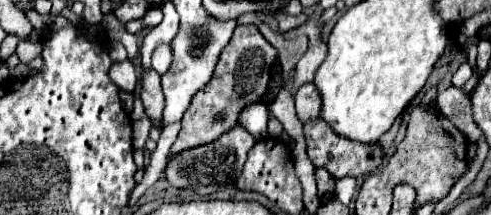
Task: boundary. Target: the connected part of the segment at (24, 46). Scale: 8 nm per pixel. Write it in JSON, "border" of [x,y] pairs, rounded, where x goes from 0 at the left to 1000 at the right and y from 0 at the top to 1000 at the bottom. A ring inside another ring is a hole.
{"border":[[[51,177],[41,191],[33,228],[33,251],[41,288],[57,298],[59,284],[67,284],[71,265],[84,256],[84,228],[88,228],[88,209],[75,209],[71,191]]]}

